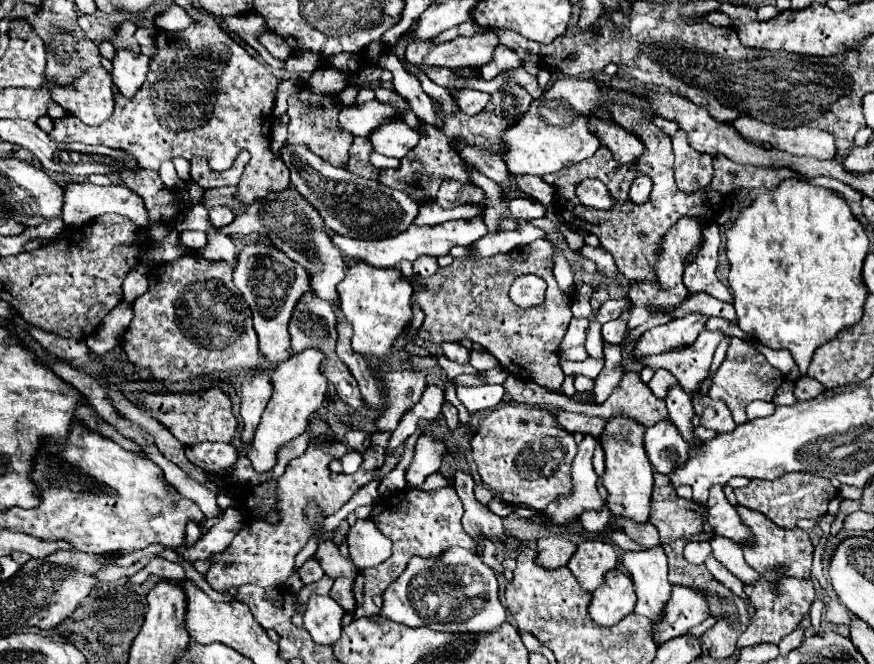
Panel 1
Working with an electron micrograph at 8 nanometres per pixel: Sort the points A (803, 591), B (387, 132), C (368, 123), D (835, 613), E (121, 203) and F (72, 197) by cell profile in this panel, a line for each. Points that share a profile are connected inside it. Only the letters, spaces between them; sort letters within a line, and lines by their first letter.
A
B
C
D
E F

